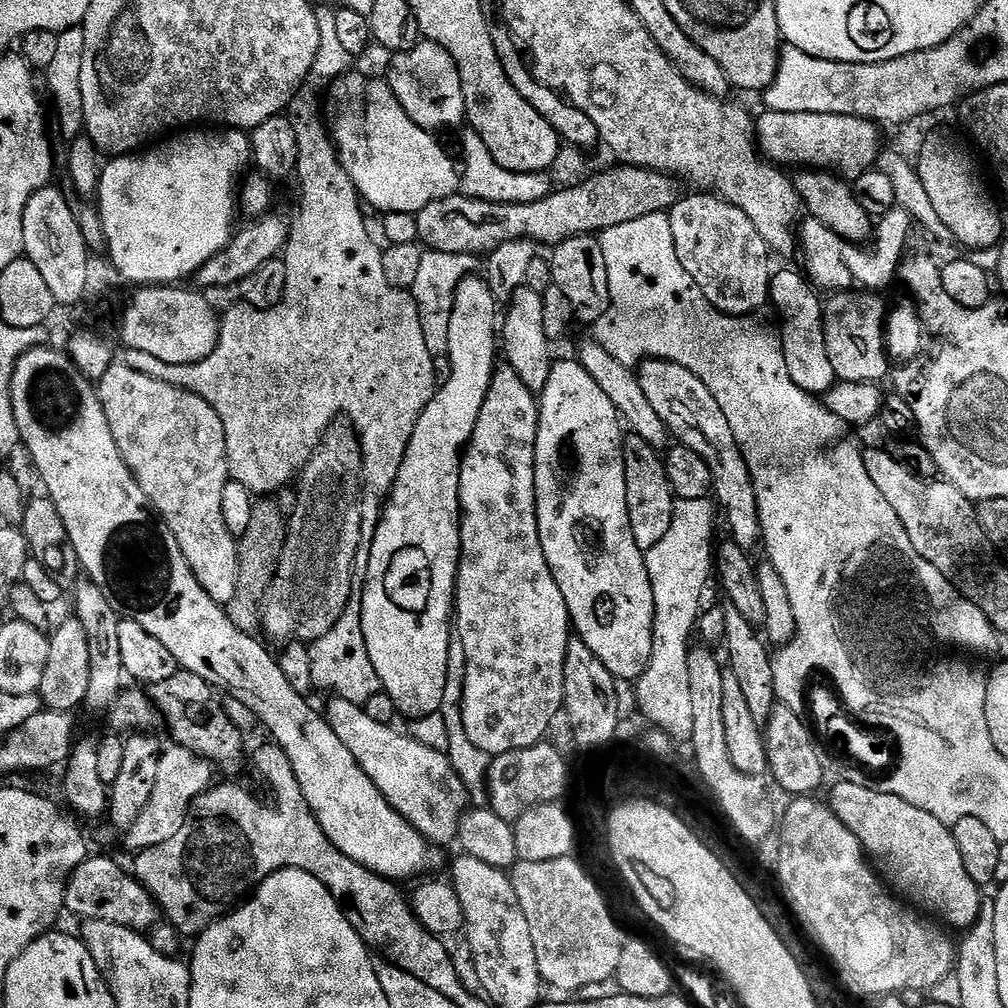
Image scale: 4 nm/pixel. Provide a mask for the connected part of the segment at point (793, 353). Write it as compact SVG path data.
M780 272L771 277L770 300L776 303L776 312L780 315L778 331L780 341L784 343L786 370L790 378L804 392L823 394L837 383L834 366L830 366L830 358L826 354L826 338L824 337L824 304L819 300L817 289L794 272Z

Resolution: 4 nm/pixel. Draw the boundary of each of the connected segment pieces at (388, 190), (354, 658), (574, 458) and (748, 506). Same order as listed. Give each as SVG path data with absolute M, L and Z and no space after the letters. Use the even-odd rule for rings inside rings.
M356 70L349 71L331 85L332 108L336 113L330 116L330 135L340 153L340 161L354 182L357 197L365 205L377 208L380 214L389 212L410 212L417 214L423 207L429 206L438 199L457 195L462 184L458 164L444 153L444 148L435 140L429 129L418 126L402 110L398 98L383 79L367 80L359 76Z
M356 618L348 619L341 619L326 635L311 641L309 656L313 682L317 689L325 688L332 692L328 694L333 697L364 706L371 696L379 697L382 689L378 674L374 670L374 662L370 662L370 654L366 650L366 638L360 632L360 621Z
M557 359L550 370L550 378L546 378L544 391L539 393L538 407L540 409L540 421L538 422L538 434L536 435L536 513L538 514L538 534L542 538L542 550L546 554L546 562L554 574L554 582L558 582L558 590L562 590L562 598L566 598L568 607L568 619L575 635L586 644L597 656L598 661L606 666L606 670L617 681L631 680L636 682L645 670L651 658L652 648L652 624L654 610L654 590L650 586L650 578L646 574L646 562L644 553L634 542L634 534L630 530L630 514L626 510L626 470L624 469L624 437L622 419L617 412L609 395L598 386L579 360Z
M641 360L638 375L647 401L654 406L655 413L665 423L669 433L708 463L712 479L711 495L723 519L724 516L728 519L731 540L745 550L752 550L755 544L757 547L762 537L754 482L746 466L746 458L734 438L734 430L730 430L730 422L726 422L726 414L722 414L722 406L714 402L714 394L706 390L702 378L668 360Z

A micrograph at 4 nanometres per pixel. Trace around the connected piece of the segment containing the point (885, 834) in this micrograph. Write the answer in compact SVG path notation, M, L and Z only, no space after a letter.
M837 779L835 783L832 793L826 796L827 803L832 813L843 822L844 828L850 830L854 838L858 838L865 857L882 877L883 883L893 893L903 897L913 909L943 922L949 929L967 930L972 927L979 916L982 888L974 882L974 878L970 878L970 874L966 874L966 865L962 862L962 854L958 854L951 827L938 822L934 814L926 814L926 810L918 810L918 806L910 806L910 802L889 792L870 790L842 779Z

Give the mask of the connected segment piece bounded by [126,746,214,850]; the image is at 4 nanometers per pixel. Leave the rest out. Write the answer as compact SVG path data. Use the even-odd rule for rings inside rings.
M168 746L160 754L160 765L158 766L157 782L150 795L150 800L138 815L132 828L126 832L126 837L136 850L153 848L166 838L174 838L178 830L188 819L190 806L203 792L213 787L212 771L214 765L211 760L205 760L203 756L196 756L190 750L179 746Z

